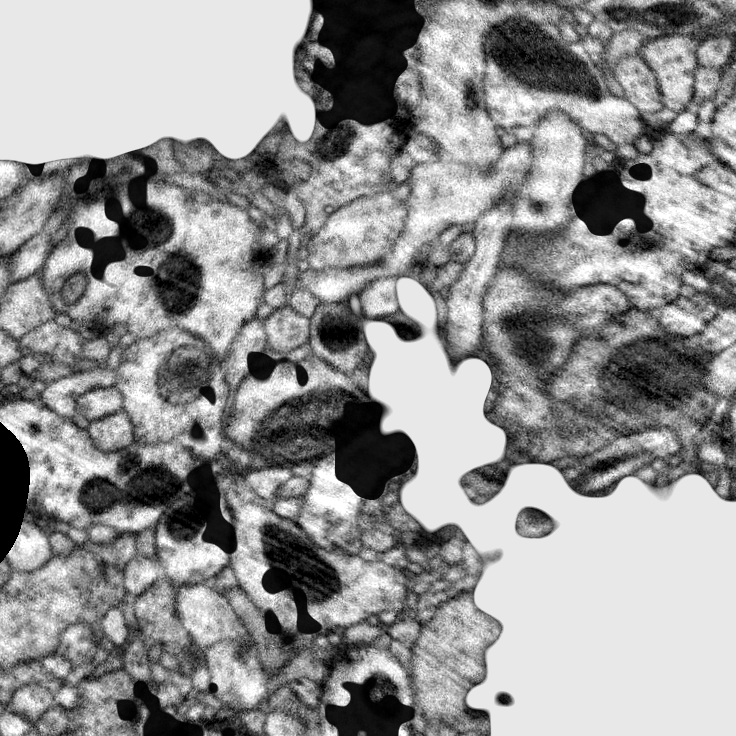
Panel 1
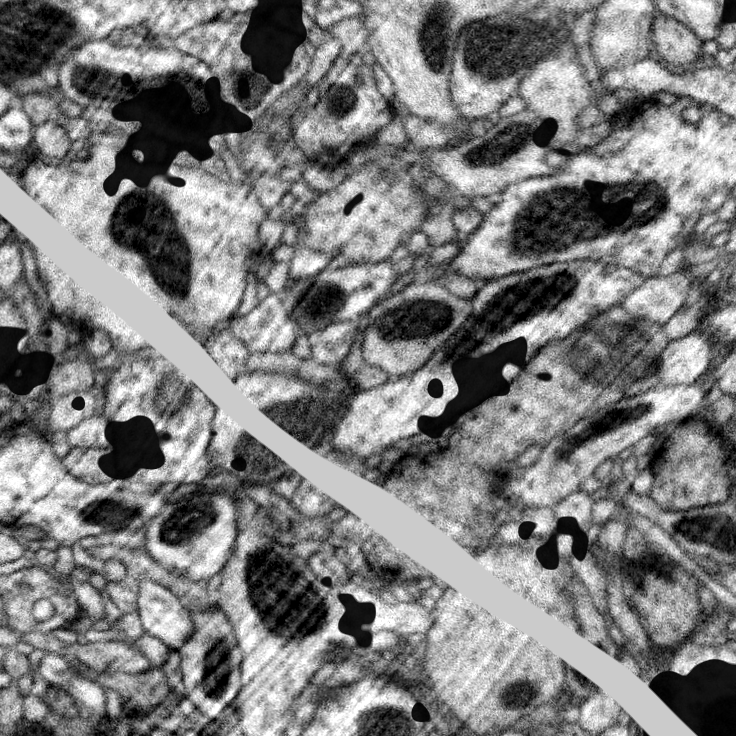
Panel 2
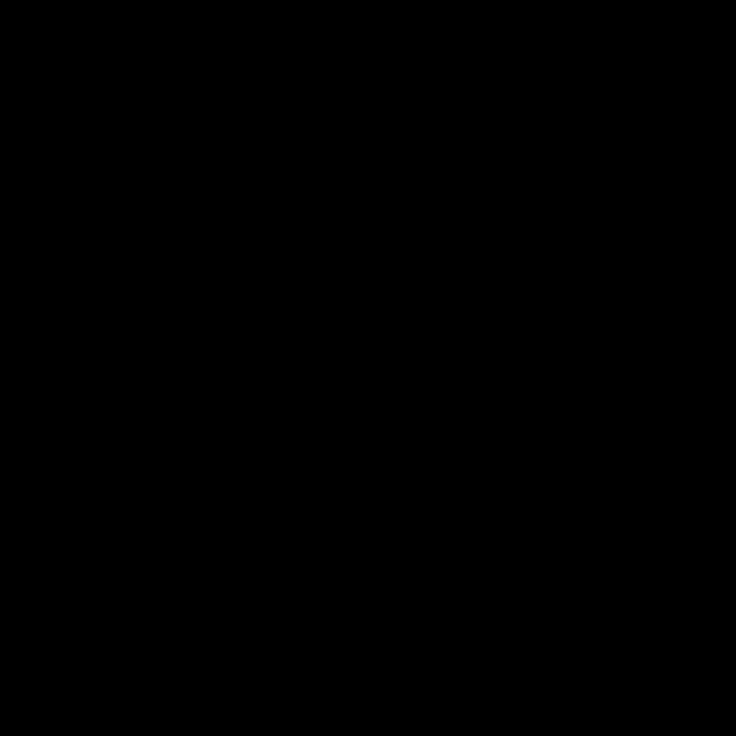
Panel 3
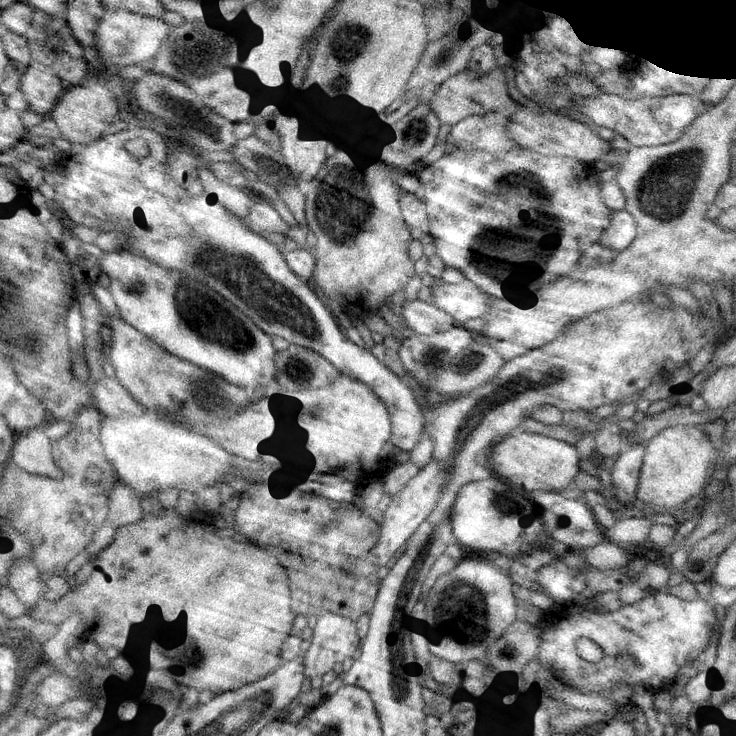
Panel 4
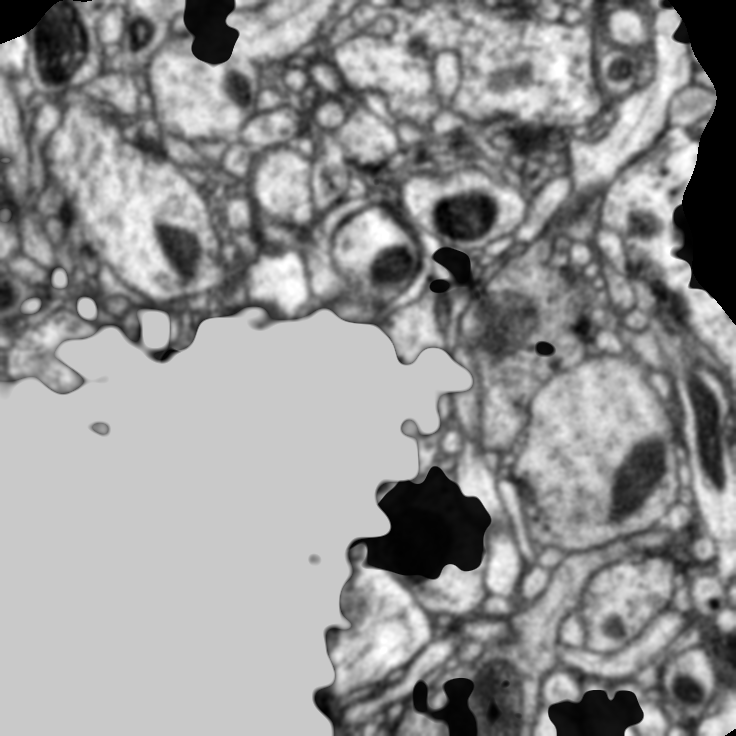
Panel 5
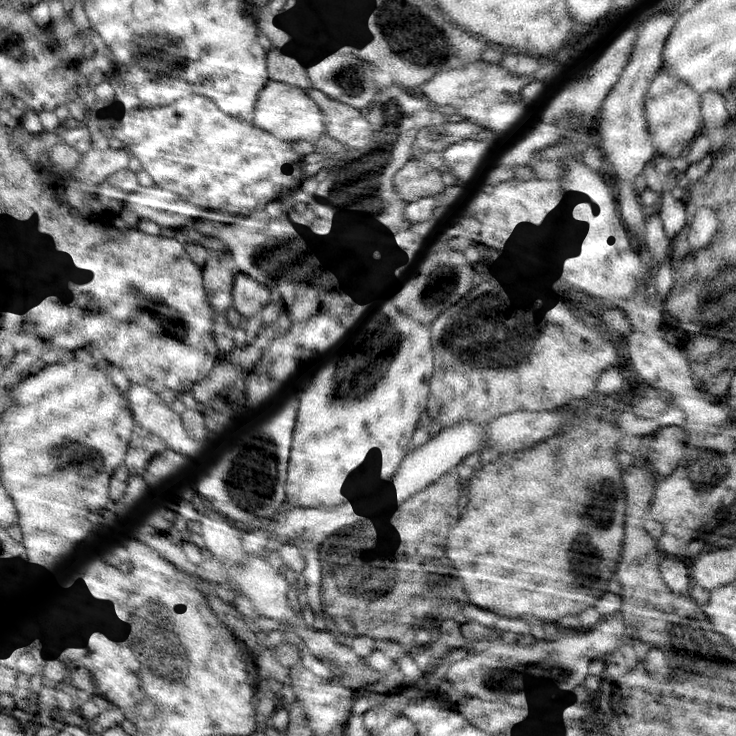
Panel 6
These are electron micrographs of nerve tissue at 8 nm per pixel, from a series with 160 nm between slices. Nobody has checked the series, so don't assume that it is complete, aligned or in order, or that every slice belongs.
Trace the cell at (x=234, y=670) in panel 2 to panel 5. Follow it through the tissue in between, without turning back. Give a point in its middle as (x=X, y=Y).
(x=471, y=210)

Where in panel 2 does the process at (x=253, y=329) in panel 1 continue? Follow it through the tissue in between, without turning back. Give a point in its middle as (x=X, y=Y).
(x=225, y=352)

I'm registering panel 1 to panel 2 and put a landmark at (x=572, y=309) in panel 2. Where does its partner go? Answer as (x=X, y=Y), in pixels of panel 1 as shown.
(x=580, y=336)

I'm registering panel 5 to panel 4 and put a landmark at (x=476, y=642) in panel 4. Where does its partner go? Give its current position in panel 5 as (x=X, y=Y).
(x=492, y=155)

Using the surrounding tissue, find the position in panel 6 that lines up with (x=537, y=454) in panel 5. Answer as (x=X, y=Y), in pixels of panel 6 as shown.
(x=499, y=503)

